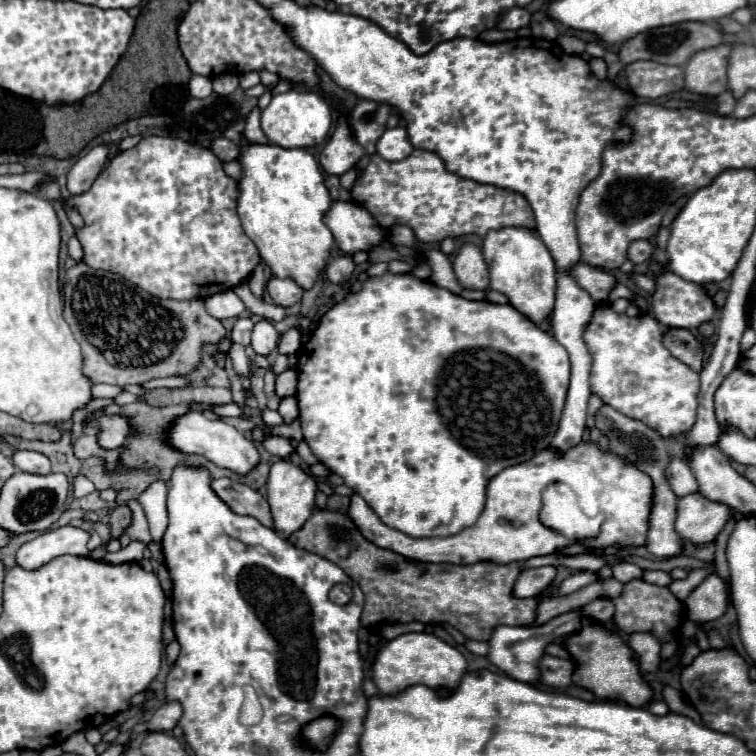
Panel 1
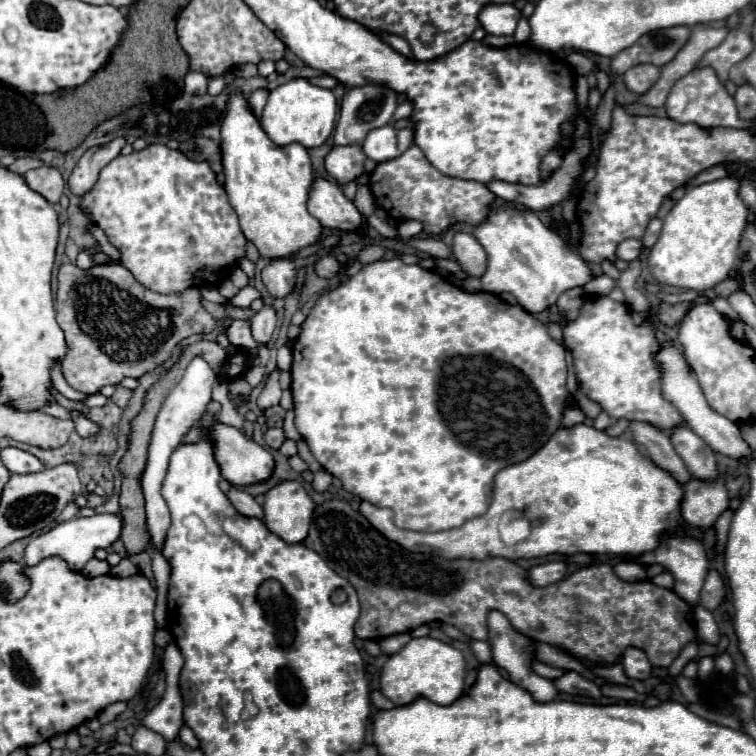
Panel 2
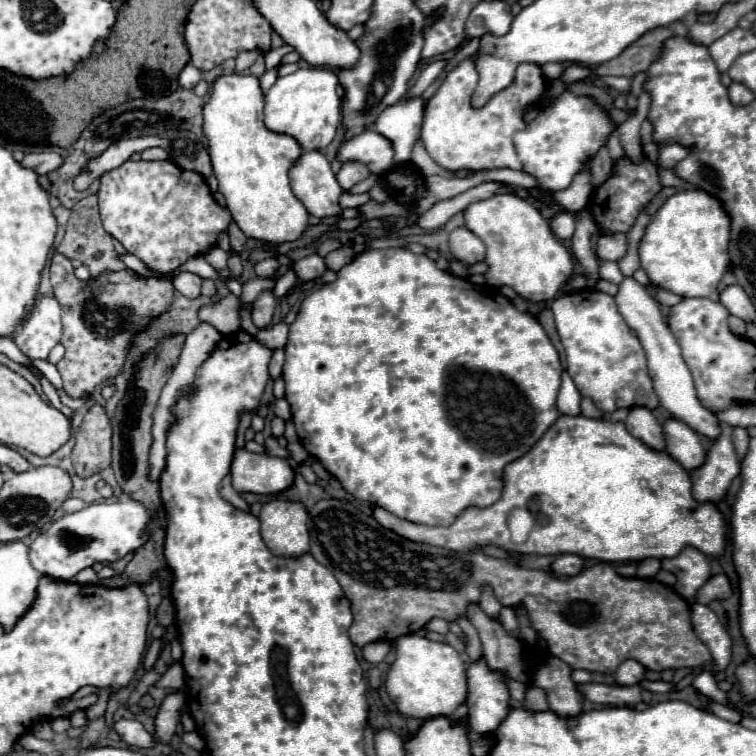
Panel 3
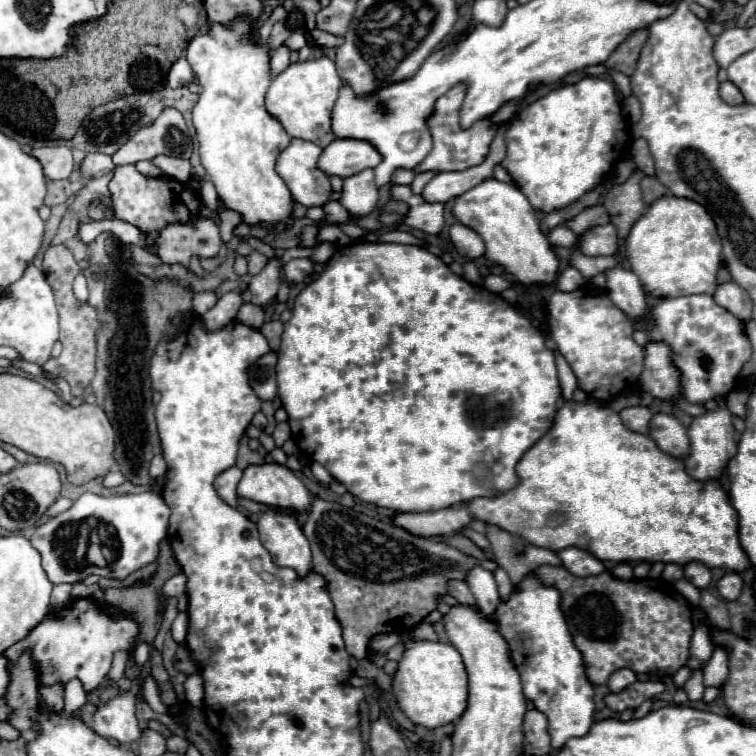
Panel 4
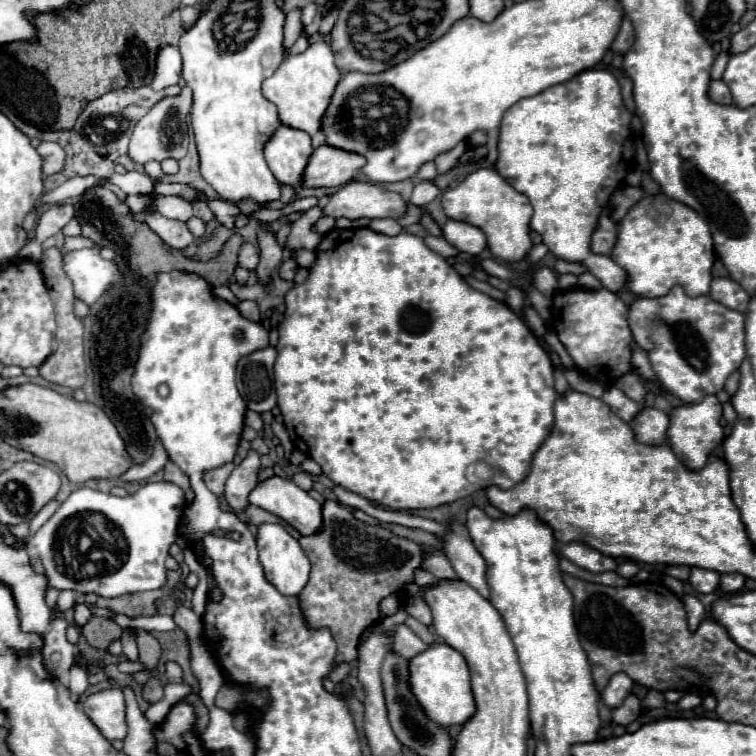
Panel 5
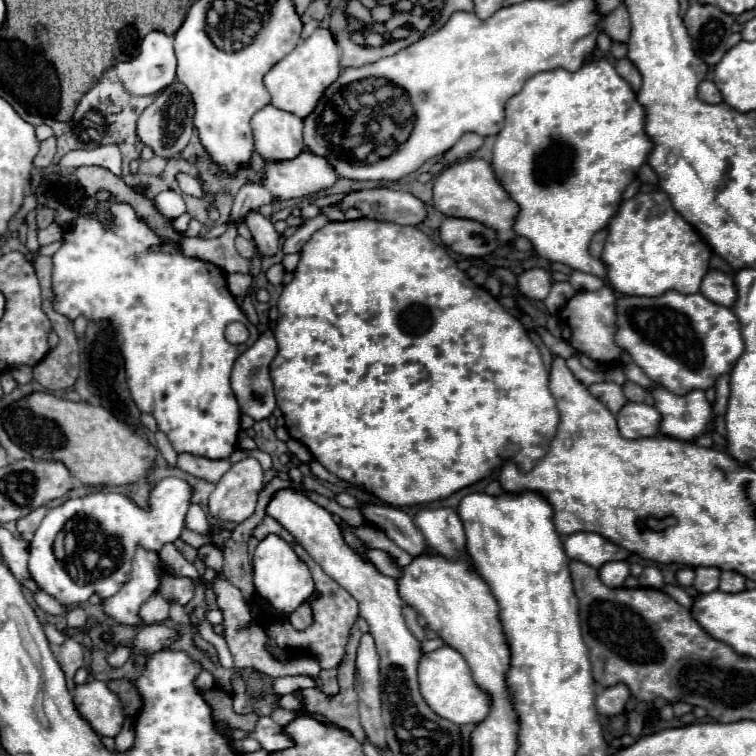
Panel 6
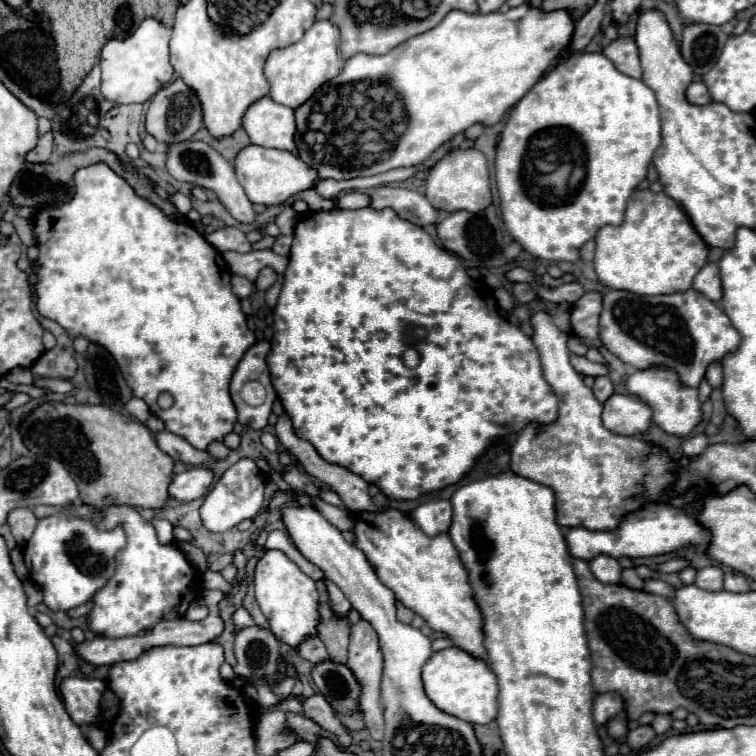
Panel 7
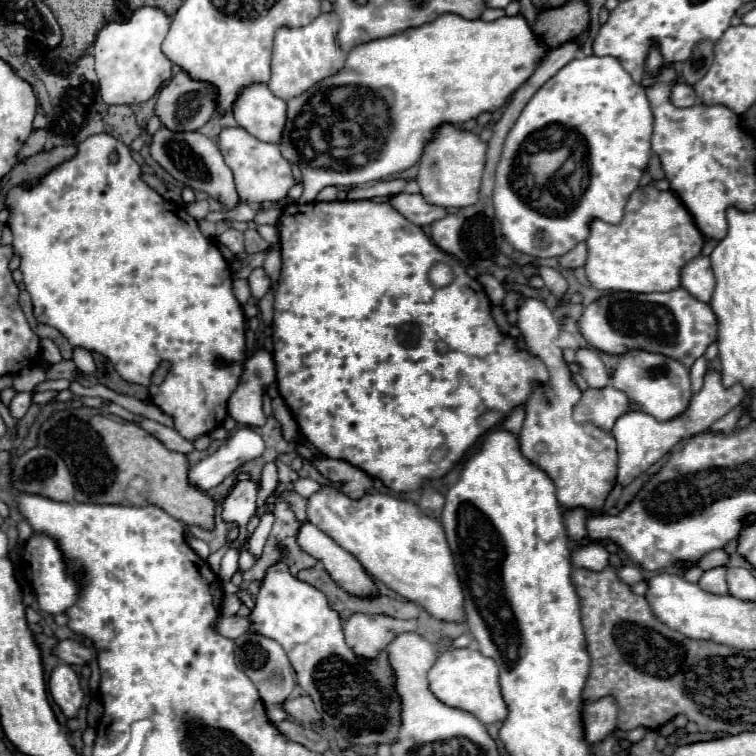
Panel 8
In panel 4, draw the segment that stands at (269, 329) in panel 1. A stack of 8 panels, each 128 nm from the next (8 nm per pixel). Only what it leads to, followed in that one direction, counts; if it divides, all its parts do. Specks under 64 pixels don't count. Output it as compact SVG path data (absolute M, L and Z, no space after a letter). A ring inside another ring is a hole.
M274 258L268 262L268 268L264 272L252 276L250 280L250 294L252 294L252 304L254 306L266 306L270 298L276 296L280 286L280 260Z

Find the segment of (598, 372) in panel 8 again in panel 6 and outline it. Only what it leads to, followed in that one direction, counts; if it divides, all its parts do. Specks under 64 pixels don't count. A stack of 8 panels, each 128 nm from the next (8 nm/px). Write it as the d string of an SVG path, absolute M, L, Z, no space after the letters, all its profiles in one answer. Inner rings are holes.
M598 382L598 384L590 384L588 386L590 394L594 398L598 398L612 414L618 414L622 410L622 406L626 404L626 396L622 392L622 386L614 384L614 382Z

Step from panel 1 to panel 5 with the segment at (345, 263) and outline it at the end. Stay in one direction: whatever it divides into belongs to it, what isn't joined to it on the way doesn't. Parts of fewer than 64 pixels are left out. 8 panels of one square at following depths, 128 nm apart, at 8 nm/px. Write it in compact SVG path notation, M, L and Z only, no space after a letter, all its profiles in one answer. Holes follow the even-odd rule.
M288 258L288 260L284 260L282 264L280 264L280 278L284 278L284 280L294 280L294 276L296 276L296 270L298 270L298 262L294 260L294 258Z

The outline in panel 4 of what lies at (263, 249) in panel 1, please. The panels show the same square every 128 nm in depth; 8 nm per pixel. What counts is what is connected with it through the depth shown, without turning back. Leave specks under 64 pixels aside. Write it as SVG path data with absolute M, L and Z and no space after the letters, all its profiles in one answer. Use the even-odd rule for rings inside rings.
M236 20L232 28L212 26L198 34L188 44L186 60L192 64L200 84L200 100L192 110L200 140L200 160L220 200L226 208L240 214L242 224L284 224L292 228L296 202L276 172L276 158L288 148L292 138L264 108L264 96L270 86L268 48L256 46L254 36L248 32L248 20Z

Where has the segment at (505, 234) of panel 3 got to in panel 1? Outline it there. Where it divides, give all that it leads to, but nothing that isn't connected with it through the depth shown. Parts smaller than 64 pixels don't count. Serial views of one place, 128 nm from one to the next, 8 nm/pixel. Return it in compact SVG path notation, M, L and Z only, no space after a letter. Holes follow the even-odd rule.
M526 228L492 230L484 238L482 252L490 270L490 288L506 294L510 306L514 306L520 314L530 318L534 324L546 320L554 304L556 276L554 276L554 260L546 250L544 242L538 238L538 234ZM578 264L576 266L576 282L598 302L604 304L608 302L610 292L616 286L616 278L600 268L592 268L588 264Z

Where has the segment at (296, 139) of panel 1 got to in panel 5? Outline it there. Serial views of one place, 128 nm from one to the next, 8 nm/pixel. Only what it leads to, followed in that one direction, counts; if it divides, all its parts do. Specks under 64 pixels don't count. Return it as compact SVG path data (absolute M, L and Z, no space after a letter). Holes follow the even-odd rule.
M318 40L318 42L312 42L302 54L290 54L274 72L274 76L264 80L262 92L266 100L278 106L280 122L284 126L310 134L312 146L318 148L326 144L326 138L322 132L322 116L330 104L330 98L334 94L338 80L340 80L340 70L334 64L330 46L324 40Z

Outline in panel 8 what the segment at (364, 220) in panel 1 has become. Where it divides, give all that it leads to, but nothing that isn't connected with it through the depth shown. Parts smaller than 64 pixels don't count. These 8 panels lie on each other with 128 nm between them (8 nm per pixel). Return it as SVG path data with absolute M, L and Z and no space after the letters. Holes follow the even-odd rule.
M252 84L238 96L234 118L254 138L278 144L286 126L286 102L276 98L266 84Z

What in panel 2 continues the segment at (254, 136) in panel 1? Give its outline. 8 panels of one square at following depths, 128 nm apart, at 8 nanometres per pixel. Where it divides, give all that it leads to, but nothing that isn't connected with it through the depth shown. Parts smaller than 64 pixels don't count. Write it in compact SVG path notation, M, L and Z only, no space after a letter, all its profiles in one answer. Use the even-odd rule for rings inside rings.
M256 90L256 92L250 94L248 106L250 106L250 110L252 110L252 114L254 114L256 118L260 118L262 108L264 108L264 104L266 104L266 98L268 98L268 90Z

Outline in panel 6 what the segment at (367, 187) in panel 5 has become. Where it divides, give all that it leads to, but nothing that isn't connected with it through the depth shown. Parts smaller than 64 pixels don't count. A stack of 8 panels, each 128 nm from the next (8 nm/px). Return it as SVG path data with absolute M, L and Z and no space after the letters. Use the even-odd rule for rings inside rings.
M390 188L356 190L356 192L346 194L336 206L342 212L356 208L366 218L394 222L394 224L416 226L426 218L424 202L414 198L410 192L390 190ZM318 214L316 218L306 220L306 222L284 242L284 252L286 252L286 254L292 254L292 252L302 250L302 246L310 240L310 236L312 236L316 230L320 230L322 226L326 226L328 222L330 222L330 218L328 218L326 214Z

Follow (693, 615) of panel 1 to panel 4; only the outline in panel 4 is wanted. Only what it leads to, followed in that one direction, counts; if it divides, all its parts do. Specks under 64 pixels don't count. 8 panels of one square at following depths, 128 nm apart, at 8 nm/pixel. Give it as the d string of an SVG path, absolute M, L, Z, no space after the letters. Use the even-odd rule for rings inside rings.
M730 572L726 574L720 582L718 582L718 592L722 598L726 600L736 600L740 596L740 590L742 590L742 578L740 574L736 572ZM678 580L678 582L674 582L674 588L692 604L692 606L698 606L698 602L700 602L700 590L696 588L696 586L692 586L692 584L688 584L688 580Z

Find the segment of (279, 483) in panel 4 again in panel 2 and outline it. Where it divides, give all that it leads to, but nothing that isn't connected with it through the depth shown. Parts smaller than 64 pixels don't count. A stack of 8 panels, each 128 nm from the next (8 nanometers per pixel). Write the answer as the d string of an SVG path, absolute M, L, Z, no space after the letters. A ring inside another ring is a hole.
M214 422L208 426L206 432L208 440L212 442L212 450L214 450L214 458L220 466L222 476L236 486L246 486L246 484L254 484L260 480L266 480L272 474L274 468L274 458L268 450L264 450L262 446L258 446L252 438L244 436L238 428L234 426L226 426L222 422Z

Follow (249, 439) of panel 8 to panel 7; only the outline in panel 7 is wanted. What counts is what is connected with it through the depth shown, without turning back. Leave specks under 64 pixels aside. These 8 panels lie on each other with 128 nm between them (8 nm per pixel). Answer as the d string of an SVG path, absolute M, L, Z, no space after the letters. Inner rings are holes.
M190 468L182 474L174 474L170 486L168 486L168 496L176 500L178 504L188 504L208 492L208 486L212 482L212 472L206 468Z

